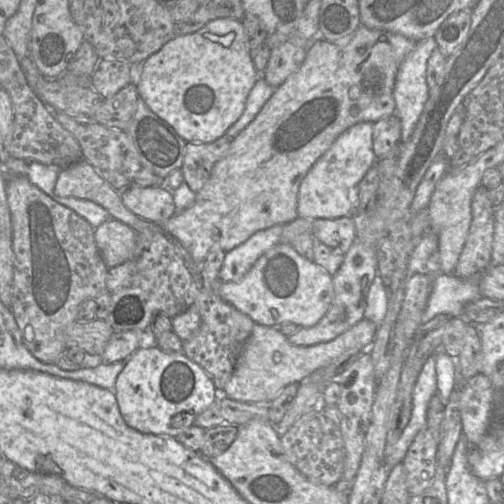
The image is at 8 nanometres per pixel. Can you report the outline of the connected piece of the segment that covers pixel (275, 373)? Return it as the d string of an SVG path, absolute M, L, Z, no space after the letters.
M363 319L329 342L312 346L295 346L279 327L255 323L223 392L232 400L270 404L287 385L299 384L313 372L328 366L343 354L352 354L365 347L371 347L378 327L374 322Z

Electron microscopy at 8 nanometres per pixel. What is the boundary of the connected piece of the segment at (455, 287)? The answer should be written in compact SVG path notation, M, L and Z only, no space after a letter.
M439 273L422 315L422 324L428 323L439 314L470 322L464 313L464 308L468 303L483 297L480 291L482 277L471 276L463 279L454 273Z

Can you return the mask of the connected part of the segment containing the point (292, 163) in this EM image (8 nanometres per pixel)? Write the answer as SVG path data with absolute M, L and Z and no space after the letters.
M361 26L346 40L330 42L317 37L307 48L301 66L264 104L256 117L233 139L226 154L216 162L204 186L195 193L194 202L182 211L175 212L163 224L155 224L129 210L122 202L118 190L85 159L60 170L54 191L61 197L87 199L104 207L112 216L134 231L162 225L163 231L178 239L196 263L202 263L210 250L235 248L255 232L277 224L287 224L298 217L298 191L300 184L316 161L348 128L361 122L375 123L395 114L393 90L396 75L405 57L416 42L384 30Z

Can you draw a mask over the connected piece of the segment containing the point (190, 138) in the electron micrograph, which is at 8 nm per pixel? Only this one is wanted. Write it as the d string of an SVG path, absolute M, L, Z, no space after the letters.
M219 18L208 22L200 30L185 35L174 36L156 53L149 56L141 64L140 79L137 84L139 96L144 100L147 106L161 119L166 121L186 142L193 143L210 143L226 134L228 128L234 124L242 115L247 97L259 78L259 73L254 66L253 57L248 48L246 34L242 20L233 18Z

